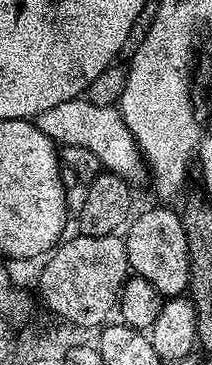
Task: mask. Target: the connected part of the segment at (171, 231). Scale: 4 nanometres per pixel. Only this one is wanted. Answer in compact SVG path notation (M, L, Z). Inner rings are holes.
M147 209L137 217L125 229L130 272L136 277L149 279L149 283L153 283L153 287L157 287L157 291L162 293L164 298L186 294L191 275L191 256L182 216L176 210L174 213L171 209Z

